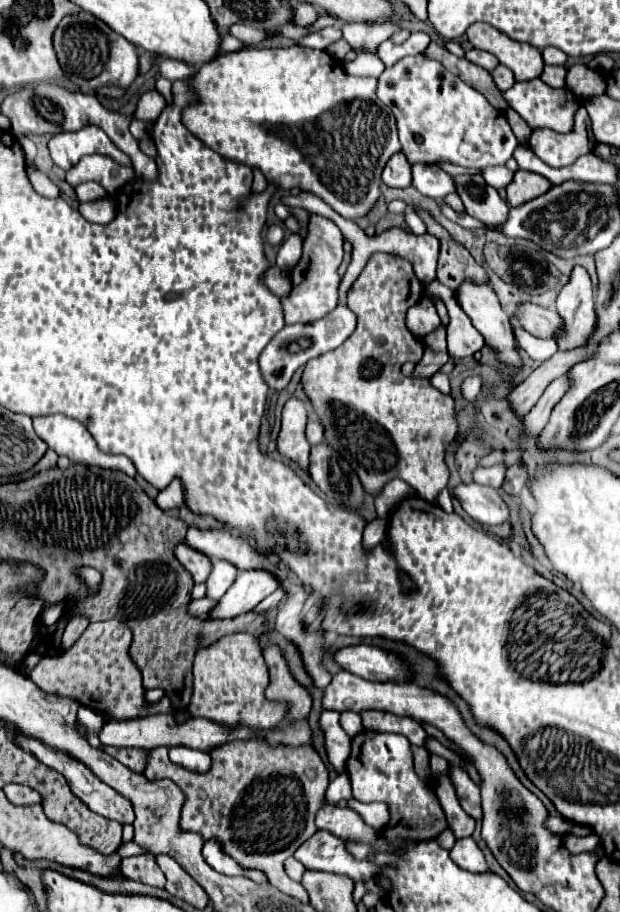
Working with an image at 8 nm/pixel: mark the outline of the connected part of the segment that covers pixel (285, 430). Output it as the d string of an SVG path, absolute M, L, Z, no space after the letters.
M290 397L282 409L282 427L276 439L276 451L282 457L292 459L294 463L300 465L302 471L308 473L310 467L310 445L304 437L304 427L306 427L306 405Z

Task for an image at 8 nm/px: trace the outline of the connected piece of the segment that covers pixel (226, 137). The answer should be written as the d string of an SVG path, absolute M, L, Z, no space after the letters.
M300 45L288 49L248 47L236 53L222 53L216 63L200 67L188 79L196 103L192 101L182 109L182 123L224 159L260 169L270 185L282 191L298 187L314 193L344 219L356 219L364 217L380 197L380 173L386 161L400 151L396 123L392 129L392 117L386 117L386 109L378 105L376 83L374 77L348 75L340 61L320 49Z

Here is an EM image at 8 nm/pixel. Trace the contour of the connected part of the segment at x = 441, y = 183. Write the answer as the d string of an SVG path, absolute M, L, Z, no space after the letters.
M412 165L412 185L426 197L444 199L456 191L454 179L438 165Z

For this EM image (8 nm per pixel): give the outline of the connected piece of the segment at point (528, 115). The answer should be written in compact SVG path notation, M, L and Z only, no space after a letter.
M535 78L514 83L514 87L504 93L504 99L532 129L552 129L558 133L568 133L572 129L574 115L578 111L578 99L570 99L567 94L566 88L552 88L542 79Z

